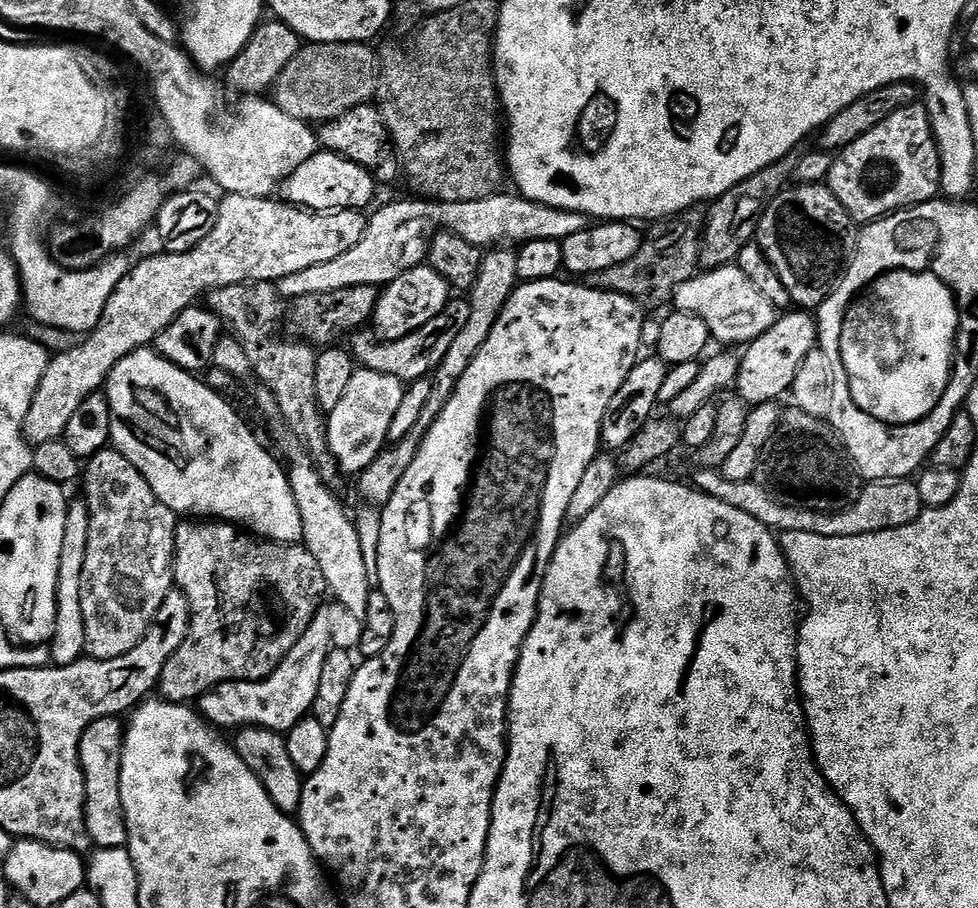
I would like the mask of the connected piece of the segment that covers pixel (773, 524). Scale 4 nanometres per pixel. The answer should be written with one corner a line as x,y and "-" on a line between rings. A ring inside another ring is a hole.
700,468
690,477
691,483
700,491
726,502
726,506
734,506
734,510
742,510
750,514
762,526
771,528
773,533
805,532
806,534
822,534
826,538
842,538
858,534
874,534
882,530
894,530
898,526
910,526
924,511
922,497
918,495
916,480
870,480
861,487
854,503
840,512
815,512
805,508
786,506
781,500
775,500
755,479
746,482
730,482
723,471
715,468

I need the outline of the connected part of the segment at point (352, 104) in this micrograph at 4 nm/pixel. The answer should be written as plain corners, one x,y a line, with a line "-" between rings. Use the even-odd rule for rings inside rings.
311,42
305,43
300,49
300,53
294,58
294,62
290,62
290,66
286,66
286,70
282,70
282,74
274,85
274,95
275,104
282,109
286,114
290,114
290,118
296,118
298,120
303,120
305,124
309,126
319,126
321,124
329,124
332,120
337,120
342,114
347,112
353,112
358,106
369,103
373,98
372,95
376,92
376,87
380,84
380,60
381,57
378,55
376,57
376,52
372,49
373,45
371,43
365,42
362,44
355,44
354,42
334,42
333,44
314,44

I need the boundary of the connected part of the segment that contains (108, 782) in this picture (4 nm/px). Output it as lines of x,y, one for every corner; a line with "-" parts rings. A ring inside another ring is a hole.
115,716
98,718
80,739
80,769
84,771
84,817
86,830
96,848
122,848
128,842
120,789
126,728
123,723
119,724
120,722

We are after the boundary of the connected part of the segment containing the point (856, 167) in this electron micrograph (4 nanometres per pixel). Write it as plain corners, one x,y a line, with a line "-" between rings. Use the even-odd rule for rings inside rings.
920,102
911,104
898,110
898,114
890,114
890,118
874,126
870,134
862,134
858,142
846,146
833,159
826,183
829,190
838,198
838,202
846,206
848,213
857,222
878,220
882,216
892,215
893,212
937,199
940,192
940,159
936,137
932,134
928,109

